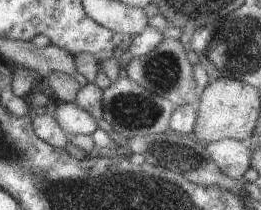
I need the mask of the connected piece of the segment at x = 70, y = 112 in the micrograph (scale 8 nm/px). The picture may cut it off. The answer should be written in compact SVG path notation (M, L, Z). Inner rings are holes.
M56 102L53 117L65 134L98 136L97 121L76 102Z

